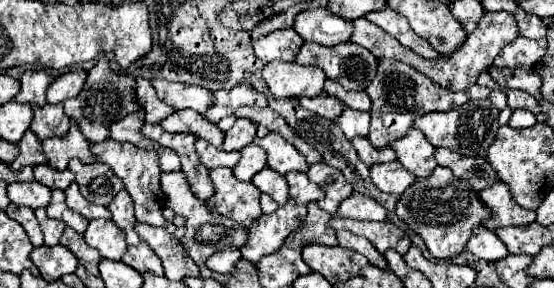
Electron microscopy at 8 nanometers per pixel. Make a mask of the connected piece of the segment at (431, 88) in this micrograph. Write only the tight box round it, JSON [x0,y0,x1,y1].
[365,59,469,147]

